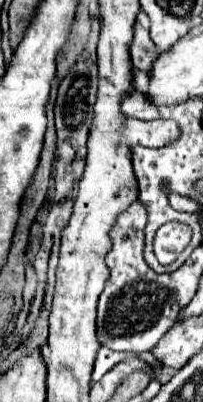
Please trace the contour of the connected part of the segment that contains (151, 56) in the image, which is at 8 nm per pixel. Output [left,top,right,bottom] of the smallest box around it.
[129,22,157,74]

